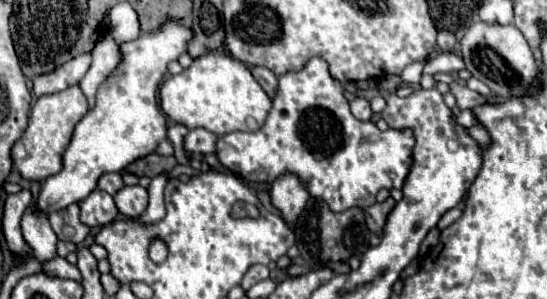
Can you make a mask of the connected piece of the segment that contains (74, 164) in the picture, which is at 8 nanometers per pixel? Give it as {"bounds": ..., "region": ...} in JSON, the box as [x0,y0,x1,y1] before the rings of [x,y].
{"bounds":[35,21,193,215],"region":[[[169,21],[159,33],[143,33],[139,39],[123,45],[121,65],[99,87],[95,109],[75,127],[73,139],[63,153],[63,169],[41,183],[35,211],[49,215],[83,201],[97,187],[97,179],[103,173],[125,169],[137,157],[149,155],[167,137],[165,117],[157,105],[157,89],[167,73],[167,65],[185,51],[191,35],[193,31],[185,21]]]}

